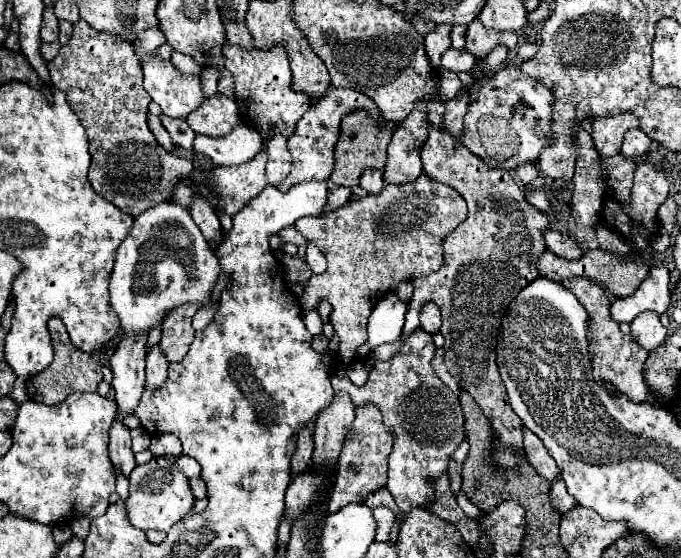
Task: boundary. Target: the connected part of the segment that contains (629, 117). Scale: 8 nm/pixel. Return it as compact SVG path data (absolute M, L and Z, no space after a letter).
M628 112L610 116L610 118L594 118L592 128L594 128L592 138L598 154L602 158L608 158L608 156L620 154L624 132L630 128L638 128L638 118Z

